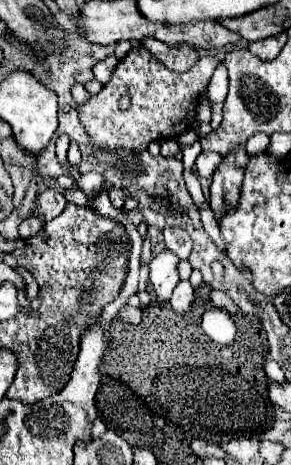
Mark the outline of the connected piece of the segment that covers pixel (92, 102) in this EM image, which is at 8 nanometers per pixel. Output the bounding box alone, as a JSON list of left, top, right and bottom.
[78,46,218,152]

